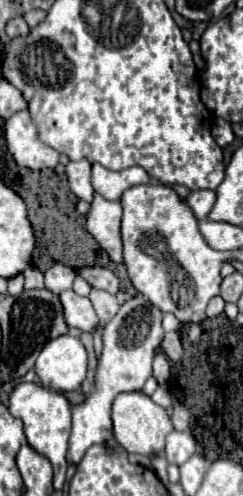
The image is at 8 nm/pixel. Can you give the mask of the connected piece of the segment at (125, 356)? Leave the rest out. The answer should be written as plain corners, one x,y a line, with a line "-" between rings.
136,295
126,301
114,319
104,325
104,349
98,361
94,391
86,397
82,405
72,407
72,433
70,433
70,455
68,461
80,463
90,445
104,443
112,437
110,407
116,395
124,391
138,391
144,387
146,379
152,375
152,357
164,339
162,311
156,309
144,295

